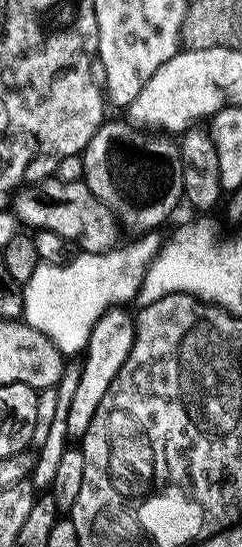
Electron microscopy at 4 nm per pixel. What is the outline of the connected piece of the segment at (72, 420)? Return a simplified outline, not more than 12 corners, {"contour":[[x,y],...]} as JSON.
{"contour":[[110,307],[89,331],[70,436],[89,428],[131,353],[135,319]]}

